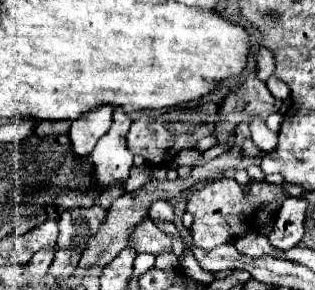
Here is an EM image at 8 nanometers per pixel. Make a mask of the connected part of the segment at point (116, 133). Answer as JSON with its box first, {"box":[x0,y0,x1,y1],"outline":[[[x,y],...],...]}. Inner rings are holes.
{"box":[89,108,133,192],"outline":[[[117,108],[109,132],[89,154],[89,160],[93,164],[93,190],[105,192],[109,188],[119,188],[129,178],[129,168],[133,166],[133,154],[125,144],[129,126],[129,116]]]}

